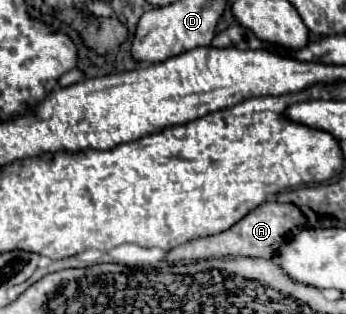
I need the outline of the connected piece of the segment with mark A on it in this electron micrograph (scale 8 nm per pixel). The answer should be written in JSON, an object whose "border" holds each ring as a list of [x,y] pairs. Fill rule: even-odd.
{"border":[[[266,201],[262,205],[258,205],[256,209],[252,209],[246,217],[242,217],[238,223],[234,223],[228,231],[222,231],[218,235],[210,235],[210,237],[200,237],[200,239],[192,239],[188,243],[182,243],[180,247],[174,247],[168,251],[166,261],[168,263],[176,263],[176,261],[206,261],[210,257],[238,257],[238,255],[246,255],[246,257],[272,257],[276,247],[282,245],[286,235],[296,235],[298,231],[302,231],[304,225],[304,217],[302,213],[294,207],[294,205],[282,205],[276,201]]]}

